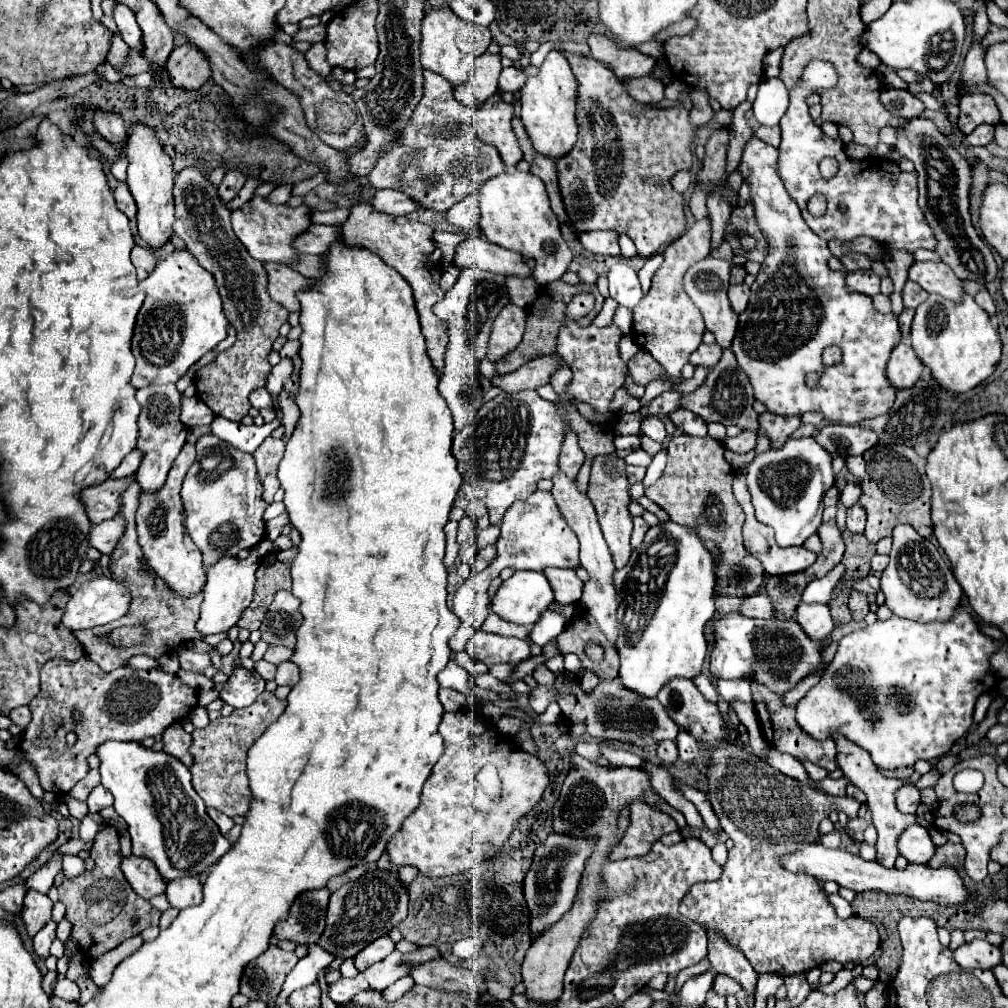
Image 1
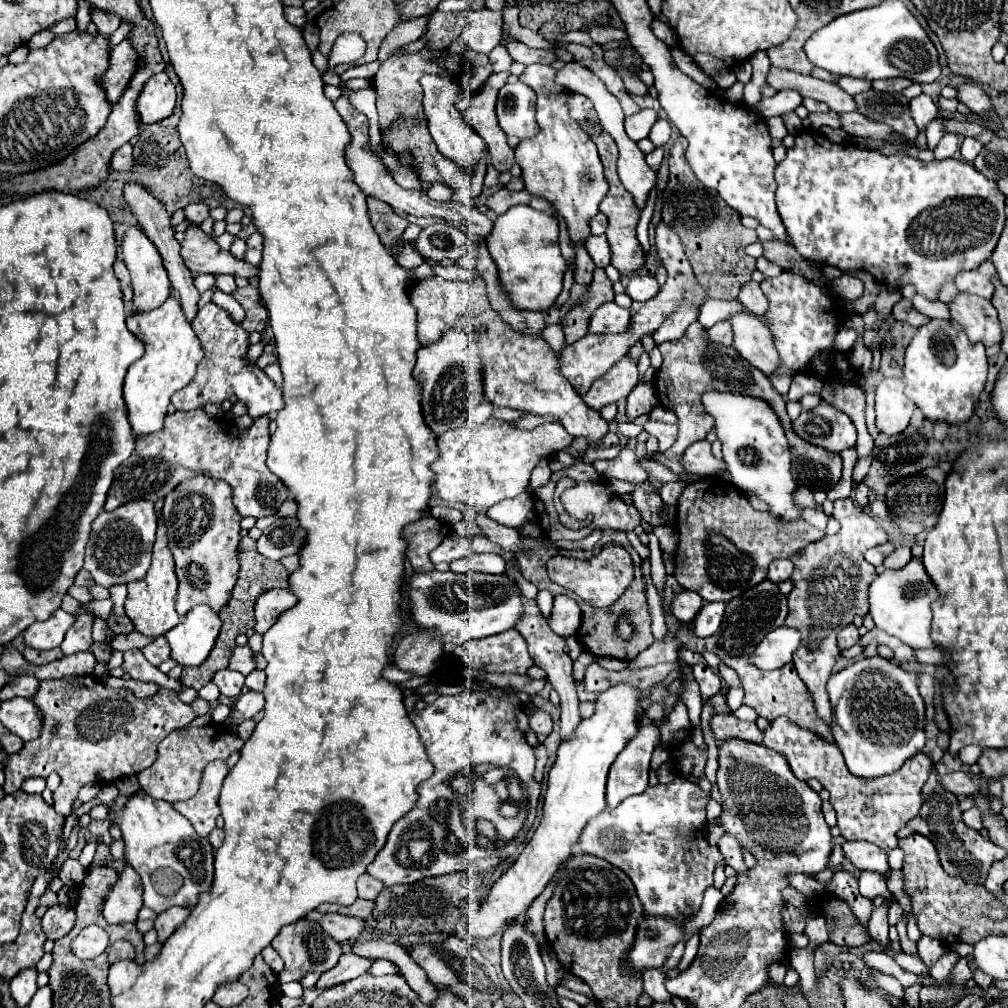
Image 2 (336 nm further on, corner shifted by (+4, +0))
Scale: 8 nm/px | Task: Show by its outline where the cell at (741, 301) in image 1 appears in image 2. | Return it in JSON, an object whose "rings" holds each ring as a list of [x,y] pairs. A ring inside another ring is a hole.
{"rings":[[[749,280],[747,284],[741,286],[737,300],[739,300],[749,312],[753,312],[755,316],[763,316],[765,310],[767,310],[767,298],[765,298],[765,294],[761,292],[759,284],[753,282],[753,280]]]}

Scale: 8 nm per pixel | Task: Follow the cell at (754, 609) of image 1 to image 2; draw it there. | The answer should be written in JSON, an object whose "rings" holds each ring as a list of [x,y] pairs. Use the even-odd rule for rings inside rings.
{"rings":[[[711,602],[705,604],[703,610],[697,614],[697,618],[689,624],[689,628],[697,634],[697,636],[711,636],[719,630],[721,622],[723,622],[723,612],[725,612],[725,604],[723,602]]]}

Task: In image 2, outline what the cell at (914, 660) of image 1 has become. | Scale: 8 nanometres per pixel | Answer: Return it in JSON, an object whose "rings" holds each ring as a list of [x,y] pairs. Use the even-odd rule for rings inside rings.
{"rings":[[[859,656],[855,658],[853,664],[845,666],[843,670],[835,672],[829,682],[827,682],[827,692],[829,692],[829,700],[831,700],[831,708],[833,708],[833,736],[837,740],[837,746],[841,748],[843,756],[845,756],[845,762],[847,762],[847,768],[851,770],[853,776],[859,776],[859,778],[879,778],[879,776],[887,776],[891,772],[897,772],[903,762],[907,762],[911,756],[915,756],[915,752],[921,752],[923,746],[925,746],[925,702],[919,694],[919,682],[921,678],[921,672],[911,672],[911,670],[905,670],[901,664],[897,664],[893,658],[883,658],[883,656]]]}

